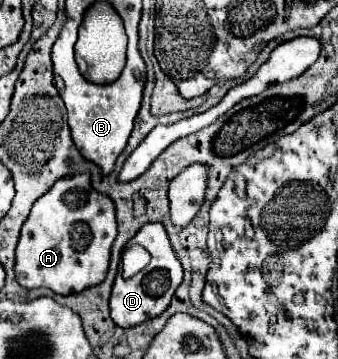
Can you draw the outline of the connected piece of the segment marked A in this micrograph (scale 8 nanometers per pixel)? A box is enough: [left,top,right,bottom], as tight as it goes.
[16,172,116,296]

